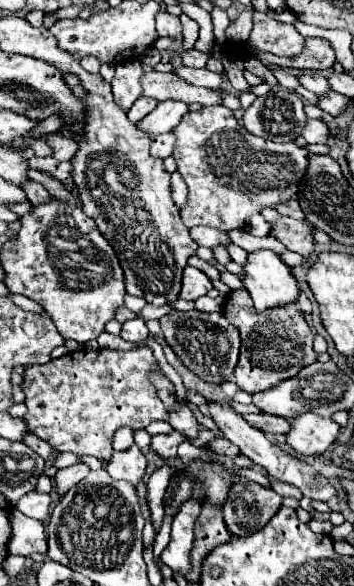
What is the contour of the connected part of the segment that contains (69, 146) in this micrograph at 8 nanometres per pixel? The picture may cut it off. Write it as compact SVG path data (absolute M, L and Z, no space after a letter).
M45 134L45 140L53 148L53 158L55 160L71 160L75 156L77 148L79 148L75 140L61 138L61 136L55 136L55 134Z

